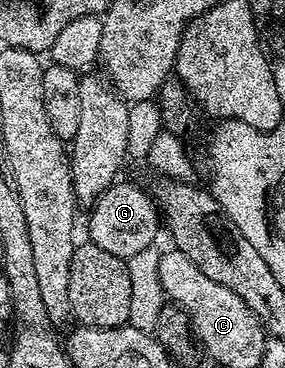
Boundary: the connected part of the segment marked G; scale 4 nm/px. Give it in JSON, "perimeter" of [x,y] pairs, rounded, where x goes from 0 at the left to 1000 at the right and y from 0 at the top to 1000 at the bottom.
{"perimeter":[[[407,495],[347,530],[347,541],[316,557],[319,601],[305,620],[319,628],[316,660],[354,668],[354,679],[382,679],[382,690],[411,690],[453,701],[523,666],[547,660],[558,620],[565,630],[565,579],[537,541],[533,524],[474,500]]]}

